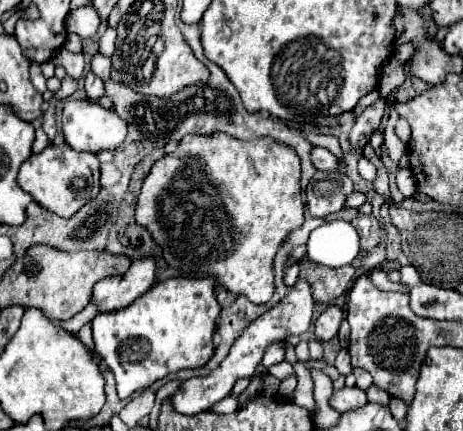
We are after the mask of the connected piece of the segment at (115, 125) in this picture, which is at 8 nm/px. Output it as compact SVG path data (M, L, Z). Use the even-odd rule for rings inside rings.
M68 99L66 107L62 111L62 133L64 133L66 143L76 151L90 151L90 153L96 153L100 149L114 151L124 141L126 121L120 119L114 111L104 109L104 107L90 103L86 99L84 101Z

